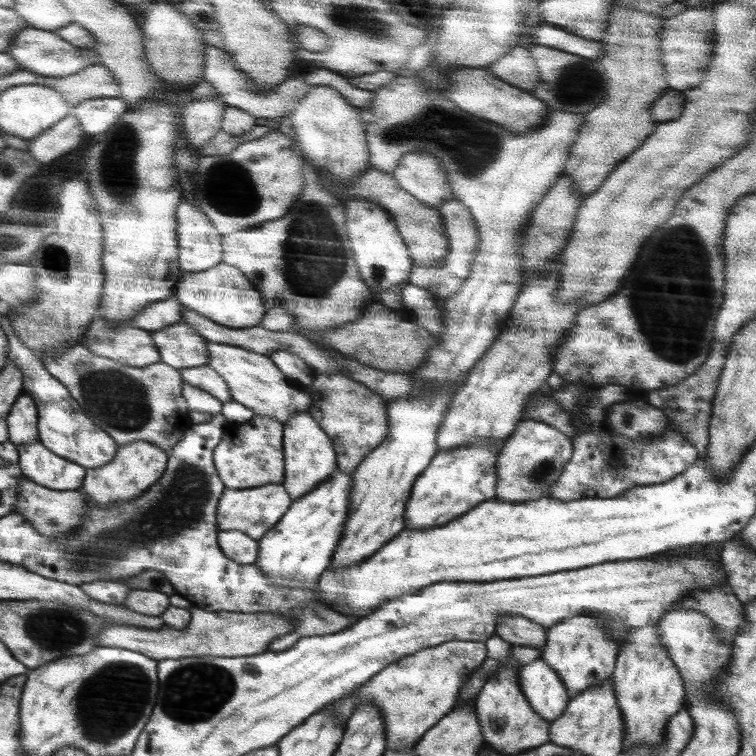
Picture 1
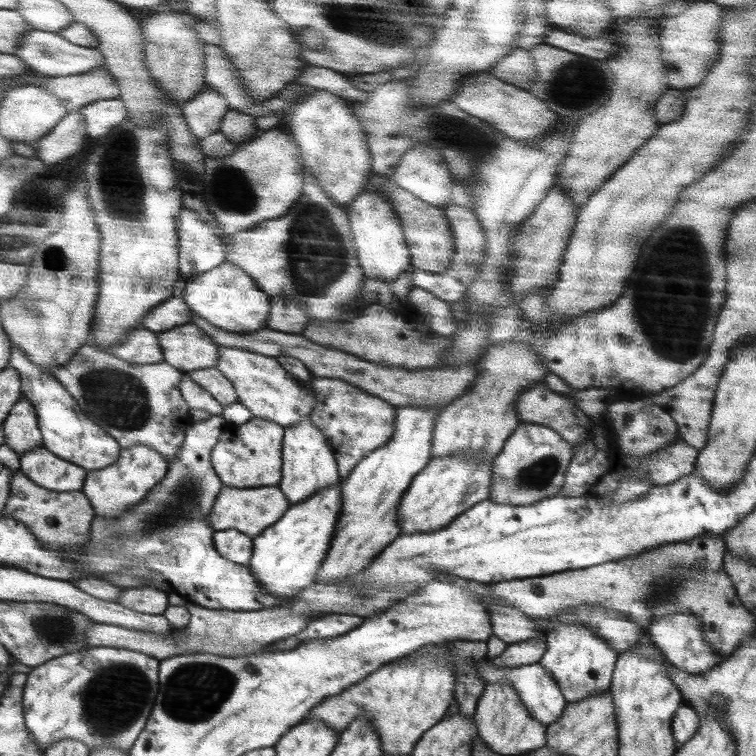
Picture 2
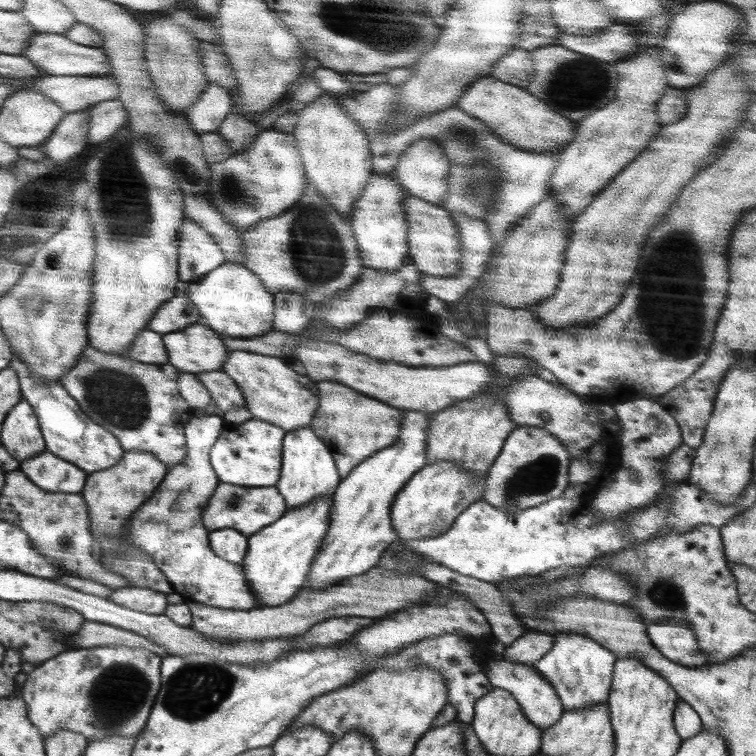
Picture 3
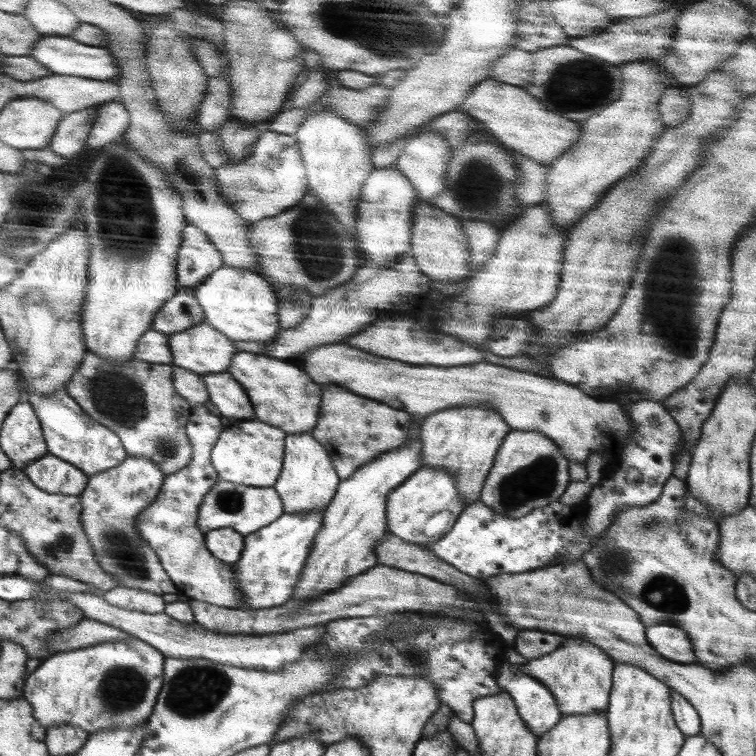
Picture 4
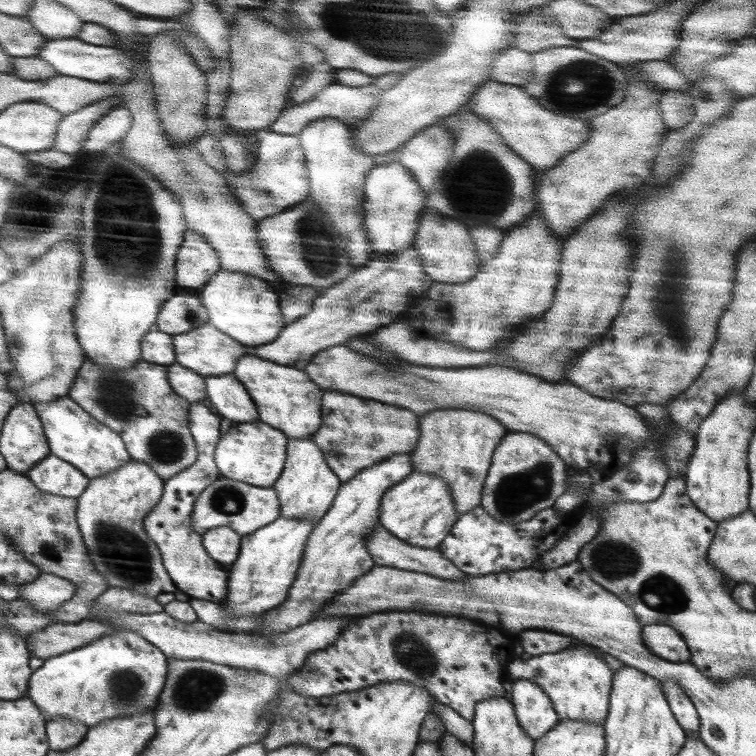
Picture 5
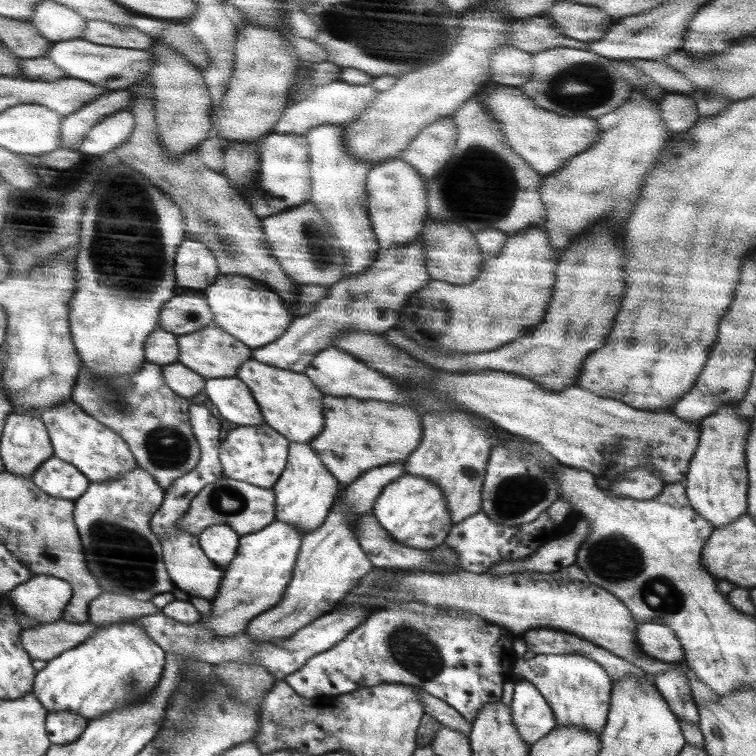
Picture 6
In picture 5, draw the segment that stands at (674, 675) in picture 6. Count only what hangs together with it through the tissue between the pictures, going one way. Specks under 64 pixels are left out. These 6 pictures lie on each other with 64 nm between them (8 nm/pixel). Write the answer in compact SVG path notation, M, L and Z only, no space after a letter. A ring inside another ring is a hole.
M666 678L661 682L662 688L668 696L670 708L672 708L674 716L677 717L678 724L685 729L686 734L698 732L701 728L701 719L693 701L686 696L686 692L674 680Z

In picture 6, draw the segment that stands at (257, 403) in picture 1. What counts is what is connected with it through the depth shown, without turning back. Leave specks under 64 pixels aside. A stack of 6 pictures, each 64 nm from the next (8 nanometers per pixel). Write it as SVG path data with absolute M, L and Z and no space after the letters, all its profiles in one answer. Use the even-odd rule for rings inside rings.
M249 358L237 372L237 377L248 384L250 392L260 405L265 423L277 429L288 440L310 442L321 434L325 426L325 394L305 373L294 372Z

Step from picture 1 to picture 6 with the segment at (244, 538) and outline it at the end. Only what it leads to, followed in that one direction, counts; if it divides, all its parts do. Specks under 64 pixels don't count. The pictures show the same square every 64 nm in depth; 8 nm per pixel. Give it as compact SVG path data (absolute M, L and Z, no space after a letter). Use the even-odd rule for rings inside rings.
M228 526L209 527L198 538L205 555L221 567L225 567L238 555L241 535Z

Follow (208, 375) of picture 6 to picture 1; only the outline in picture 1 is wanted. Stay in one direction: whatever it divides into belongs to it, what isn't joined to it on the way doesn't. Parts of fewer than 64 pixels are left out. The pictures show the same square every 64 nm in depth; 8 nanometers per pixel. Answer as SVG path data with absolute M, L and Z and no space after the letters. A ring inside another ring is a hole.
M177 322L153 331L153 334L154 342L162 354L162 362L174 368L192 368L210 362L210 352L206 348L208 340L188 324Z

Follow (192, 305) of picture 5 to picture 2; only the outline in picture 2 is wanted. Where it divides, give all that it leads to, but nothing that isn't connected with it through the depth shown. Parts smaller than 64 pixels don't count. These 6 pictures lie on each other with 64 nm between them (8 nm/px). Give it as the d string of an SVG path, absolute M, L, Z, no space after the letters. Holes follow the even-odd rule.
M178 294L157 307L154 307L154 309L146 315L143 328L161 333L190 322L192 313L194 312L190 306L188 306Z

